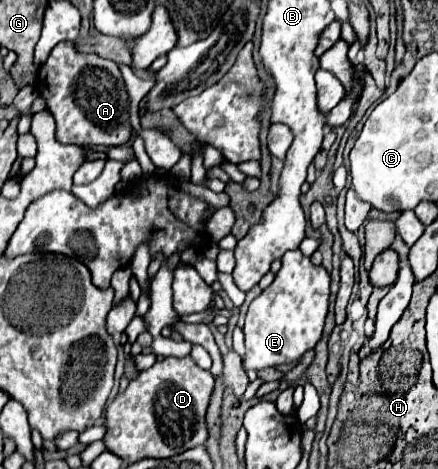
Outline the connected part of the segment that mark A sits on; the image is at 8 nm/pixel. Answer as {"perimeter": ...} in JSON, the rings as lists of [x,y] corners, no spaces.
{"perimeter":[[[62,41],[58,43],[48,61],[38,69],[38,91],[46,99],[48,111],[56,119],[56,139],[60,143],[74,143],[74,145],[122,145],[130,139],[132,127],[128,125],[128,93],[124,87],[124,79],[118,71],[118,65],[110,59],[104,59],[96,53],[80,53],[76,51],[74,43]]]}

